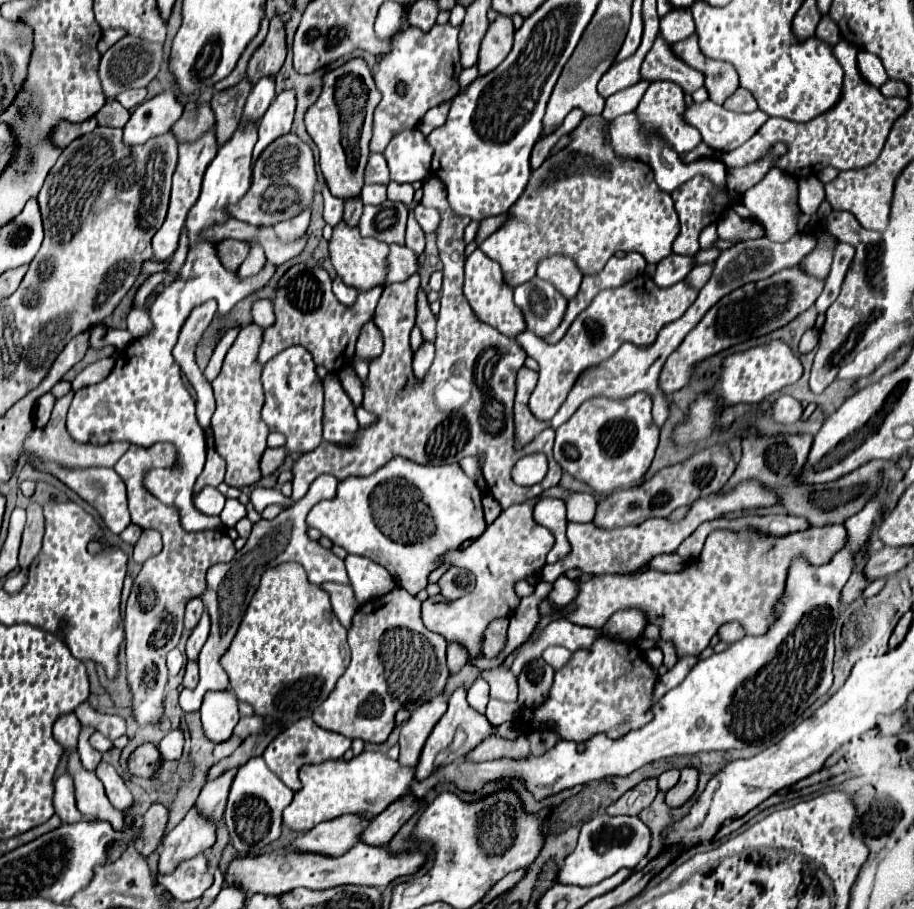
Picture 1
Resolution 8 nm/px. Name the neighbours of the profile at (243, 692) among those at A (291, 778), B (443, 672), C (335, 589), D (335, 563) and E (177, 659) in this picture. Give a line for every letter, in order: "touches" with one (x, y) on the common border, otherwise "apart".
A: touches (299, 719)
B: touches (340, 674)
C: touches (332, 608)
D: touches (249, 603)
E: apart

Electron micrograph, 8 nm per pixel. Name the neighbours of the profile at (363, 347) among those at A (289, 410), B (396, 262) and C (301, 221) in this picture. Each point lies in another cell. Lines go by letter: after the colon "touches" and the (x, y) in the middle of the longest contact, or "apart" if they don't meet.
A: apart
B: apart
C: apart

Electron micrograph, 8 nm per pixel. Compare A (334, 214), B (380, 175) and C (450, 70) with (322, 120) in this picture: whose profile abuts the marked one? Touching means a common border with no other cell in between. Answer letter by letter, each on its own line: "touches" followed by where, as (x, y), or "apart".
A: touches (337, 197)
B: touches (364, 168)
C: touches (373, 111)

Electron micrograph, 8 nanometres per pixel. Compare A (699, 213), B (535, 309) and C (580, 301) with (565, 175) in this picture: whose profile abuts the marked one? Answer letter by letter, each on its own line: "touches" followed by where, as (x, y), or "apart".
A: touches (678, 221)
B: touches (524, 282)
C: touches (600, 270)

